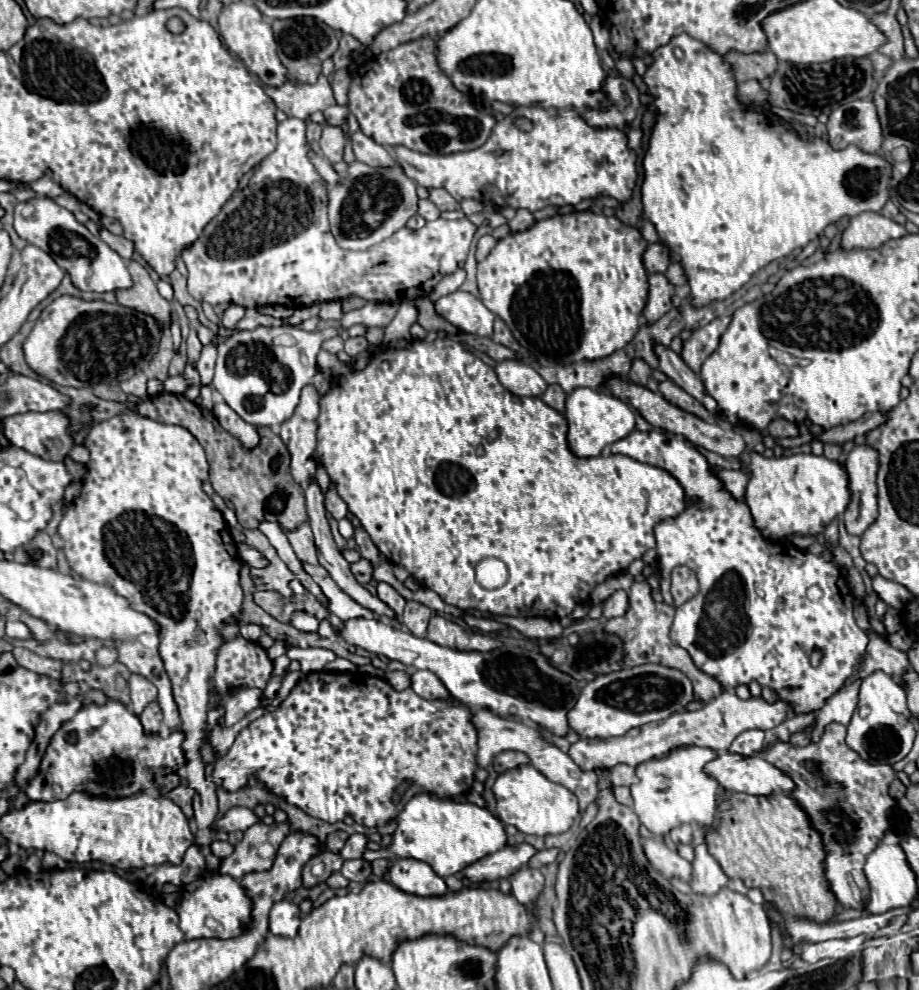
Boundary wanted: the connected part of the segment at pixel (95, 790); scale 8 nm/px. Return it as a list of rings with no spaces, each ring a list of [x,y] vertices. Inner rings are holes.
[[[106,702],[104,706],[88,704],[78,710],[78,714],[64,722],[58,732],[52,736],[42,762],[38,766],[38,774],[26,782],[26,796],[30,800],[42,800],[42,802],[52,802],[52,800],[64,800],[72,792],[90,792],[90,794],[102,794],[102,796],[130,796],[140,792],[142,788],[156,788],[158,782],[154,782],[156,774],[162,776],[162,790],[168,792],[174,786],[180,784],[180,778],[176,770],[184,764],[184,750],[182,750],[182,732],[172,732],[168,738],[160,738],[158,734],[146,736],[142,730],[142,724],[136,714],[128,712],[124,704],[120,702]]]

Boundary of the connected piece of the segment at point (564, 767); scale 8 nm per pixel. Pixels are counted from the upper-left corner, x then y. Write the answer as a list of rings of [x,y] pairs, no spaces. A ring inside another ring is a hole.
[[[474,710],[474,726],[478,728],[478,764],[480,766],[488,766],[492,762],[492,758],[504,750],[520,750],[524,754],[530,756],[532,760],[532,766],[536,770],[540,770],[550,782],[556,782],[556,784],[562,784],[566,786],[580,802],[580,812],[584,812],[588,808],[590,802],[594,802],[598,798],[598,774],[596,772],[584,772],[580,770],[574,760],[558,750],[556,746],[548,744],[536,728],[530,728],[514,718],[502,718],[490,710]]]

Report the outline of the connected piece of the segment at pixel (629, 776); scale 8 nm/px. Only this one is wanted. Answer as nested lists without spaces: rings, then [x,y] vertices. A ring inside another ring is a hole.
[[[618,764],[614,768],[610,768],[610,782],[614,786],[632,786],[638,782],[638,776],[634,772],[632,766],[626,766],[626,764]]]

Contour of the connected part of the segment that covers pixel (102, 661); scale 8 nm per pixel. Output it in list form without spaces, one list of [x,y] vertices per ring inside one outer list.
[[[100,648],[98,652],[96,652],[96,662],[100,664],[100,666],[112,666],[114,662],[116,662],[116,658],[118,658],[118,652],[116,652],[116,648]]]

